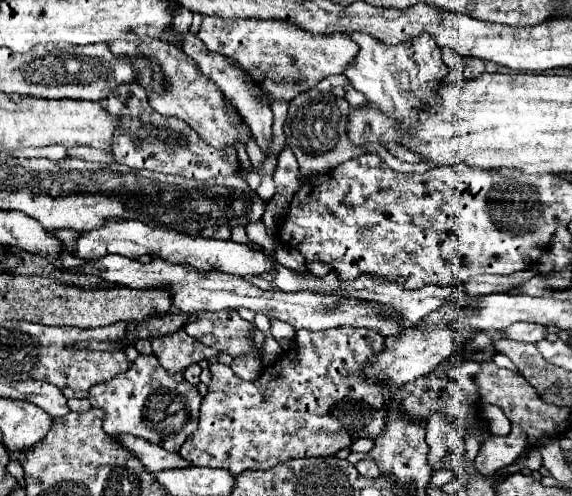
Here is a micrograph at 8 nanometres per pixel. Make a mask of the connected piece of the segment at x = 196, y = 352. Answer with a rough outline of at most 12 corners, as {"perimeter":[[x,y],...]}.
{"perimeter":[[183,328],[151,338],[153,354],[169,374],[217,356]]}

